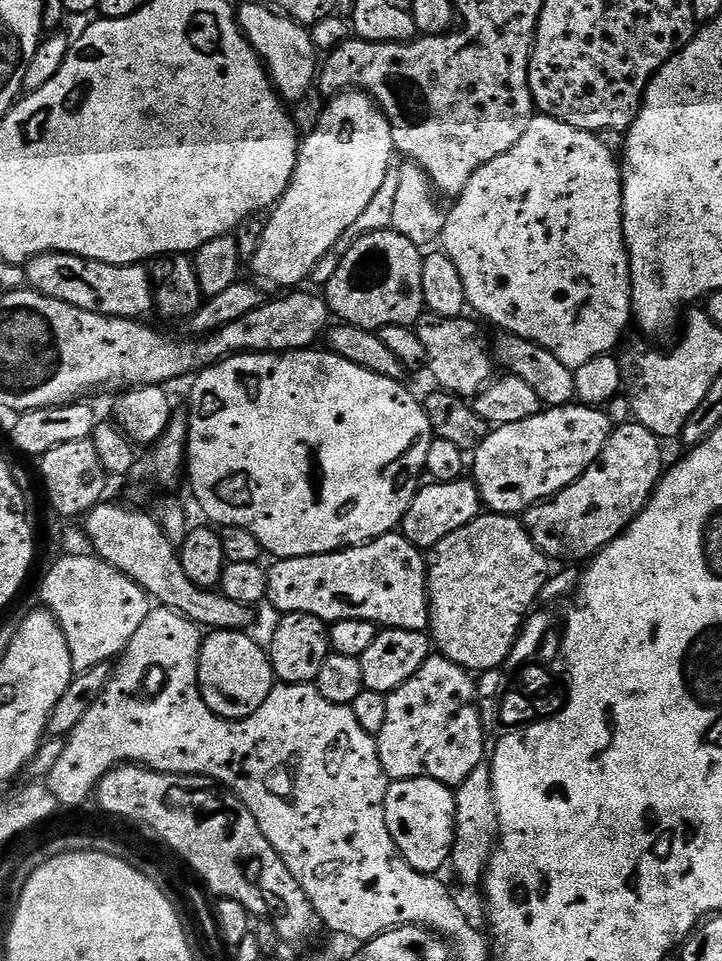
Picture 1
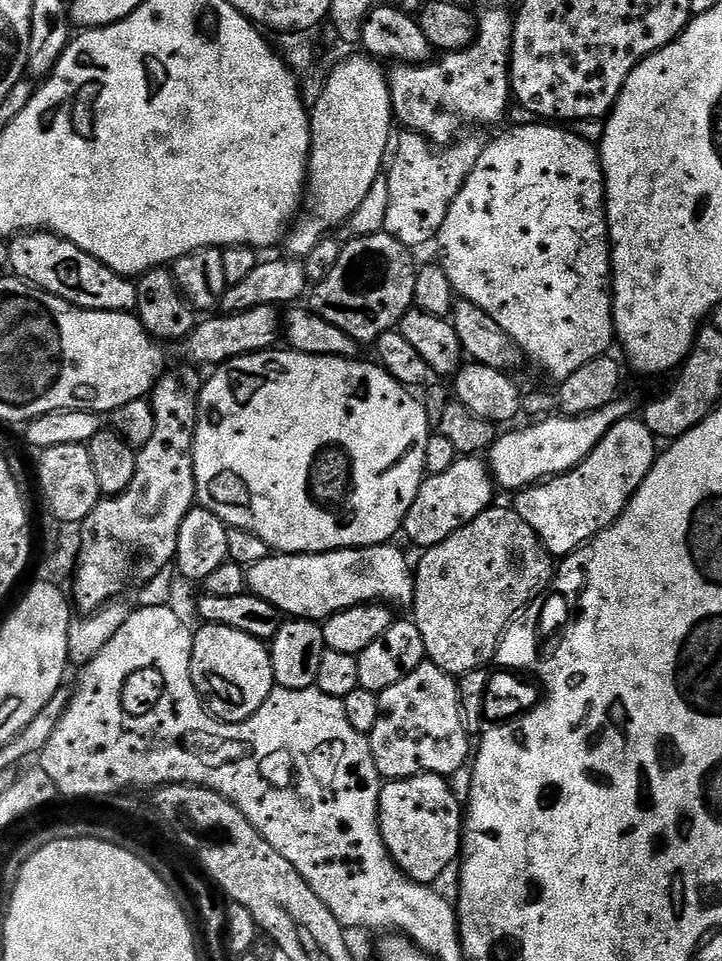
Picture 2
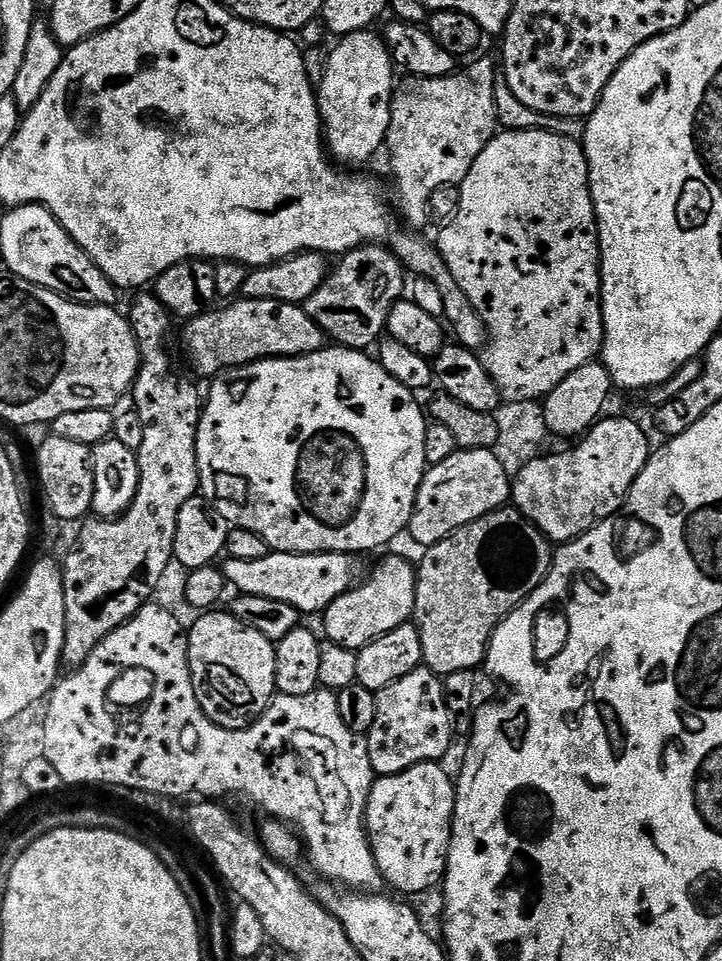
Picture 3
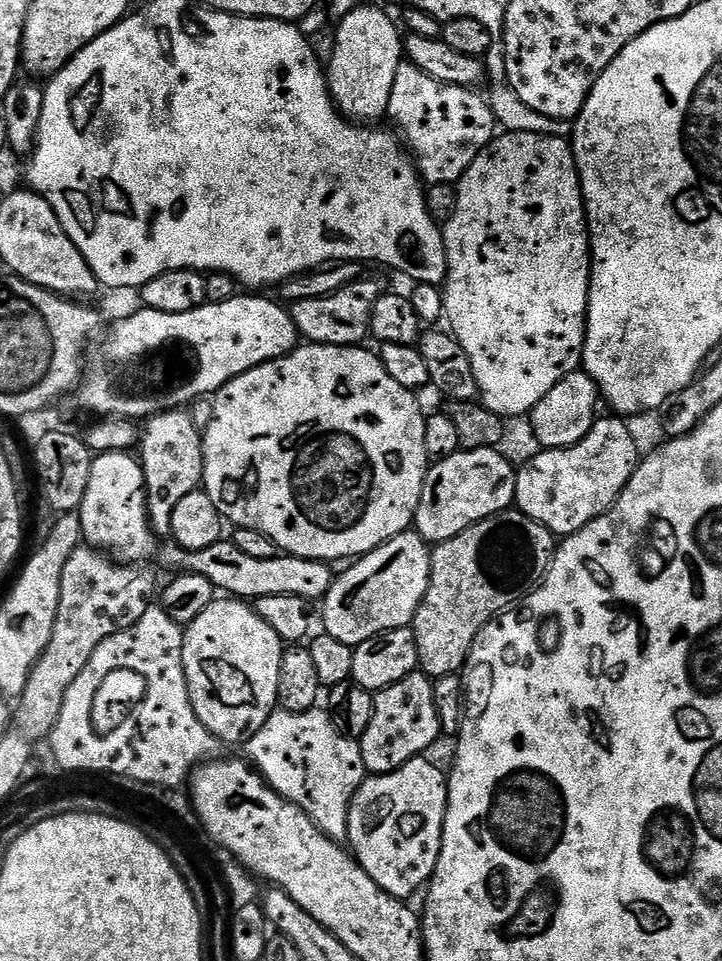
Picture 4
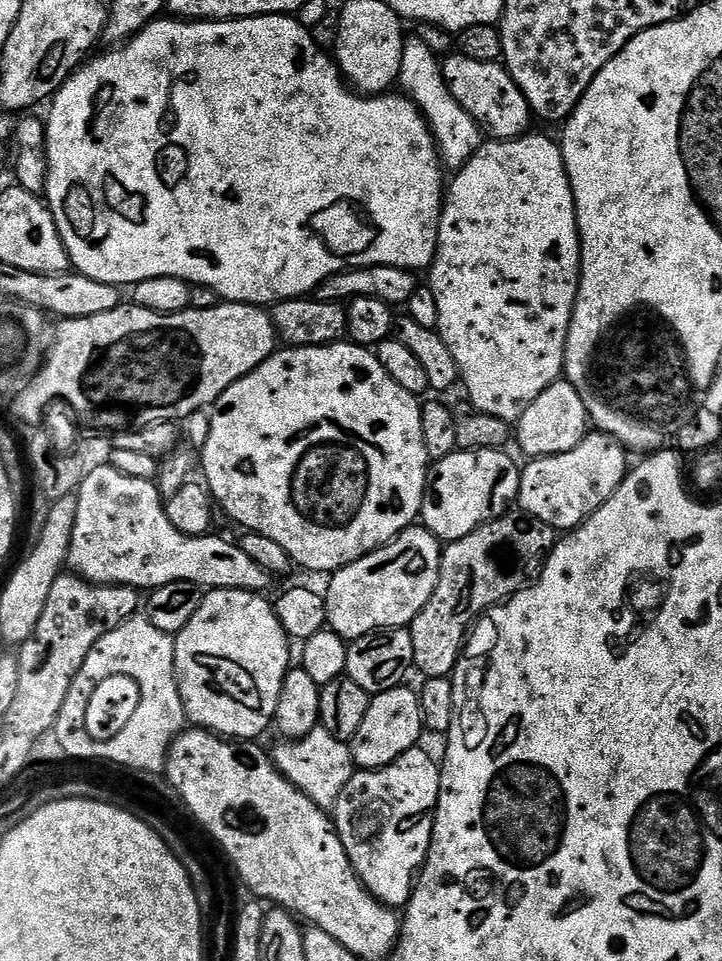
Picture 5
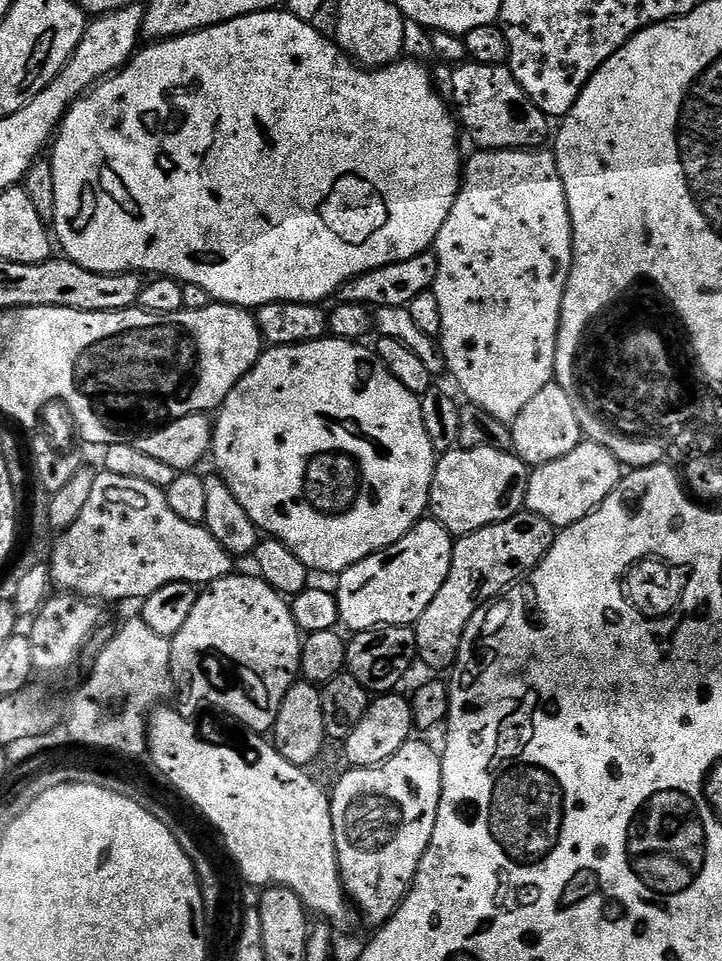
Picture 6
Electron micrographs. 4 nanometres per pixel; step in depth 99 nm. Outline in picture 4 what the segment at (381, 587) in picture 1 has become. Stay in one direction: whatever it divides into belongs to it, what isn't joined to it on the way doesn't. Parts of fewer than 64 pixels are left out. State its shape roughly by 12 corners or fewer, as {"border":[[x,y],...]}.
{"border":[[230,542],[185,552],[176,570],[210,578],[213,589],[248,602],[328,593],[323,560],[287,554],[249,558]]}

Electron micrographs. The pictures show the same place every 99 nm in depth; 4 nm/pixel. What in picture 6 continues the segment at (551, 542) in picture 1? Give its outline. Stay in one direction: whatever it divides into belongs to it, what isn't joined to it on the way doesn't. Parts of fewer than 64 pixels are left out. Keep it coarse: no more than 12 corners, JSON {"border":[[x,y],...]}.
{"border":[[584,440],[531,469],[524,507],[558,530],[620,485],[610,450]]}

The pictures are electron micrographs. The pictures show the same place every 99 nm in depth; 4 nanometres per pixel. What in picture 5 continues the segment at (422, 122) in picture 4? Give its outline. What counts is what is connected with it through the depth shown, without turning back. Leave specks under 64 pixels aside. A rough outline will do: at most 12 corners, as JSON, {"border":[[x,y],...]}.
{"border":[[404,37],[398,88],[424,115],[441,165],[465,168],[480,123],[458,106],[441,57]]}

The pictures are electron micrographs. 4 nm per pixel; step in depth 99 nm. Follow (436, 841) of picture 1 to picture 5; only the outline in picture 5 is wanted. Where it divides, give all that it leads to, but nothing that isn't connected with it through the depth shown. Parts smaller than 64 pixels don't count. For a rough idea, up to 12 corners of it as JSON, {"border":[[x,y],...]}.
{"border":[[417,746],[357,771],[334,809],[358,878],[393,910],[432,841],[441,765]]}

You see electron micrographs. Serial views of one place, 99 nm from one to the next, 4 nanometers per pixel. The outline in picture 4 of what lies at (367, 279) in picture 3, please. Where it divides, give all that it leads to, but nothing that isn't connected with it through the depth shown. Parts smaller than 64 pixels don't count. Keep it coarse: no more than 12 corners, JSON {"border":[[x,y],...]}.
{"border":[[361,278],[290,308],[305,341],[339,348],[370,336],[385,285]]}

